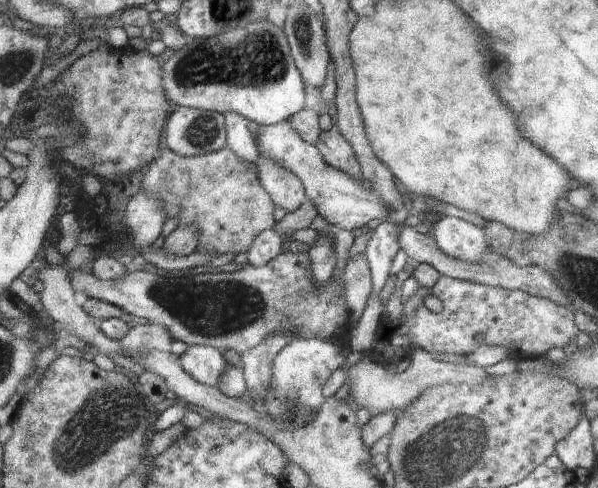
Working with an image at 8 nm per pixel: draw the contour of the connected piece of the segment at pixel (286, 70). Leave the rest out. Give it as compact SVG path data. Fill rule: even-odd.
M268 20L234 27L210 39L190 38L186 47L180 49L180 53L175 52L165 63L166 93L169 100L178 106L222 113L234 111L259 126L276 125L306 107L305 78L298 71L293 55L290 55L290 48L283 27L276 27Z

